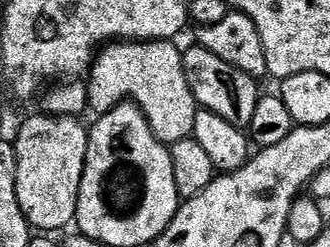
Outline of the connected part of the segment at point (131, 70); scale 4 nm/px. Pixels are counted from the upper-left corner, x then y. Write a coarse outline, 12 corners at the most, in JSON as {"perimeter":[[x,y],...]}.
{"perimeter":[[173,41],[109,45],[88,75],[95,115],[133,103],[163,144],[200,109]]}

